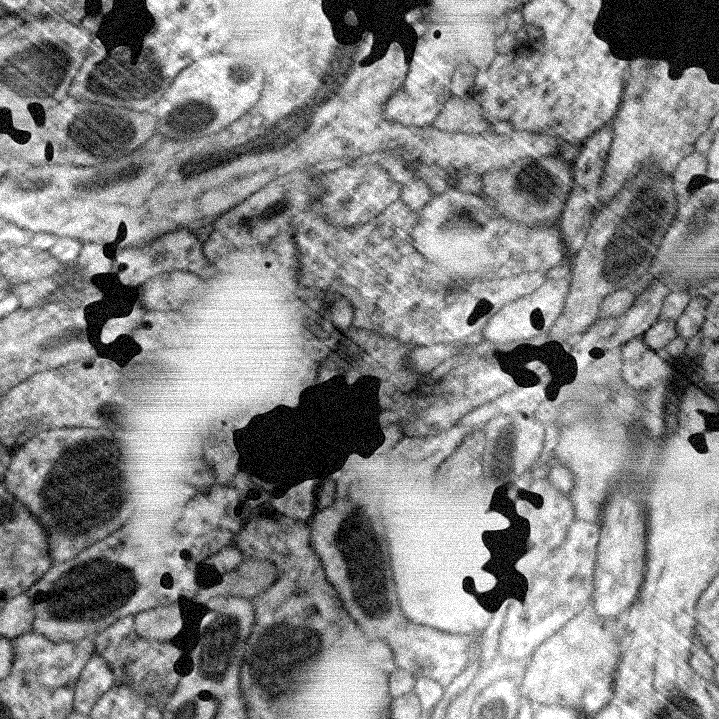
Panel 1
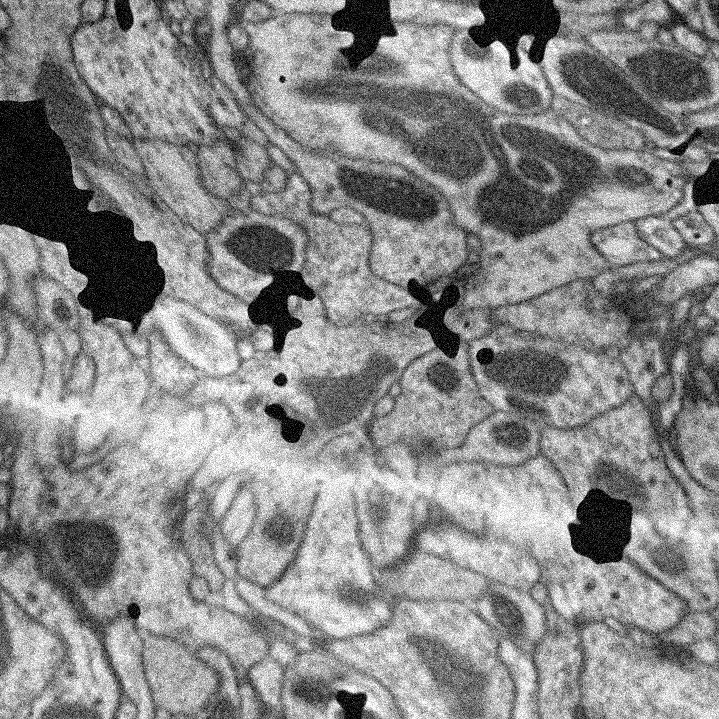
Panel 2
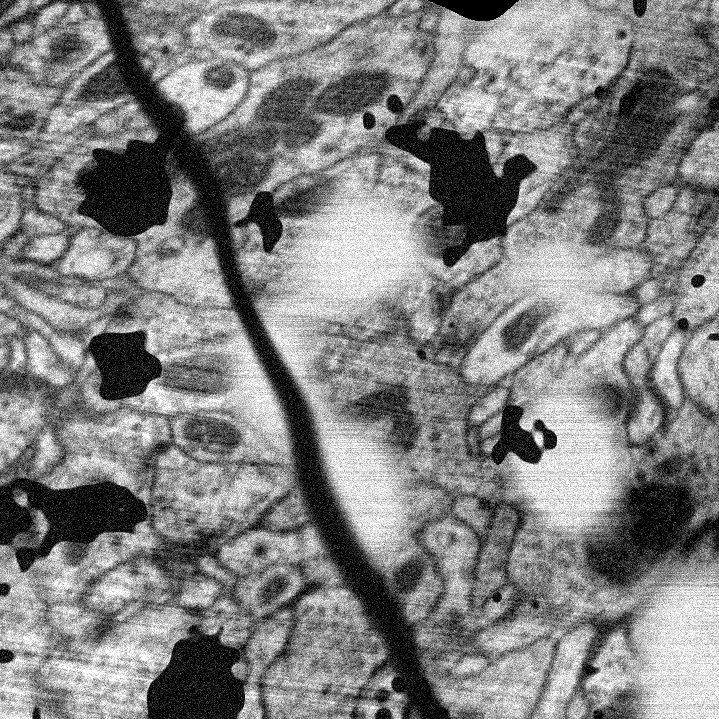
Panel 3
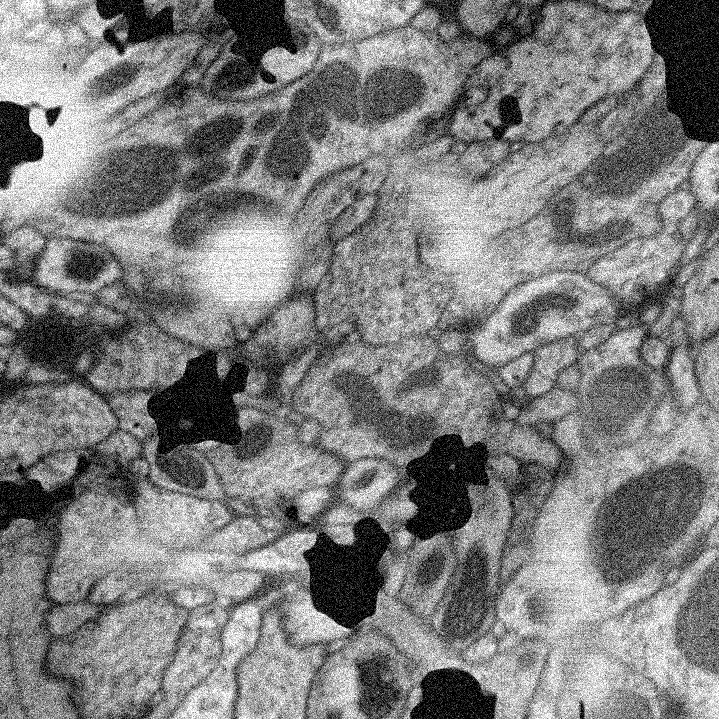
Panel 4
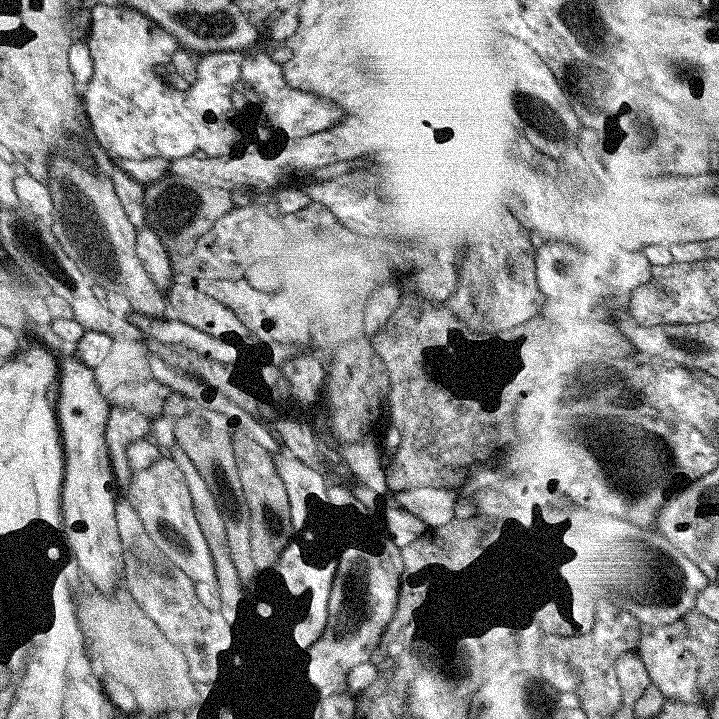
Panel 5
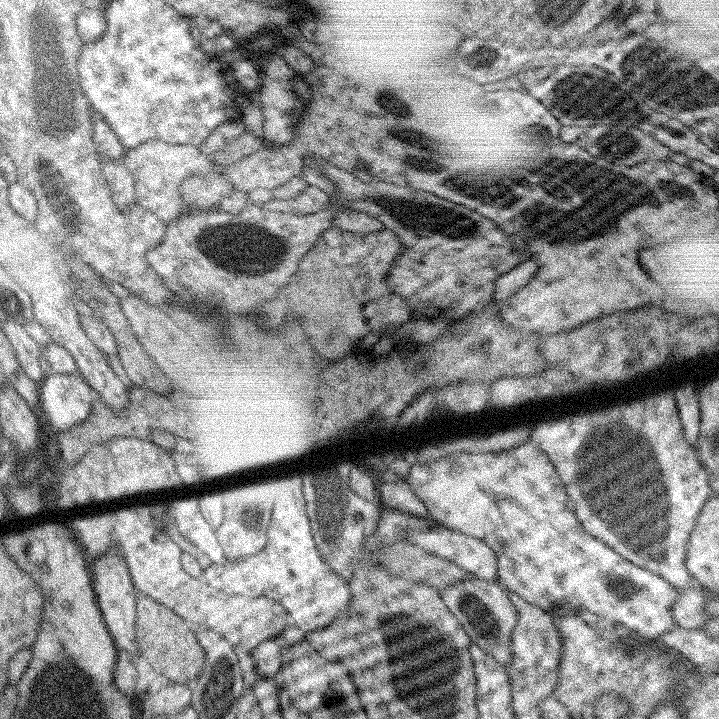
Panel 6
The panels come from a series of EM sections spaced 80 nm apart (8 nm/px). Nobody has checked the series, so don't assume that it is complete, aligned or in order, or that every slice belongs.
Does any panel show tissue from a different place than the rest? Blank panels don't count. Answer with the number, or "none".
none

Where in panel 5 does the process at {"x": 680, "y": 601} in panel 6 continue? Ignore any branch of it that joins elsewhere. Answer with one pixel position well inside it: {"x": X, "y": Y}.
{"x": 718, "y": 604}

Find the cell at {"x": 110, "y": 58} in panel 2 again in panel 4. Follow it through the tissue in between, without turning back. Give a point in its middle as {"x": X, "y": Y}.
{"x": 586, "y": 50}

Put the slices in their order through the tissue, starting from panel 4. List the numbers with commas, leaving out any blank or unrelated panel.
4, 3, 2, 6, 1, 5

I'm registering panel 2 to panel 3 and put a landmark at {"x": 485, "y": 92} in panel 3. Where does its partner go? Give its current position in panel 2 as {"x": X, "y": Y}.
{"x": 197, "y": 104}

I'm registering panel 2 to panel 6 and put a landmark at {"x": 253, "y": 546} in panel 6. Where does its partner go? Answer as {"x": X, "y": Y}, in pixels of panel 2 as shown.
{"x": 275, "y": 552}

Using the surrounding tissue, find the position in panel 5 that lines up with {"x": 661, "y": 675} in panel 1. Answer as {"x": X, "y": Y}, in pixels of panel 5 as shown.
{"x": 60, "y": 670}

